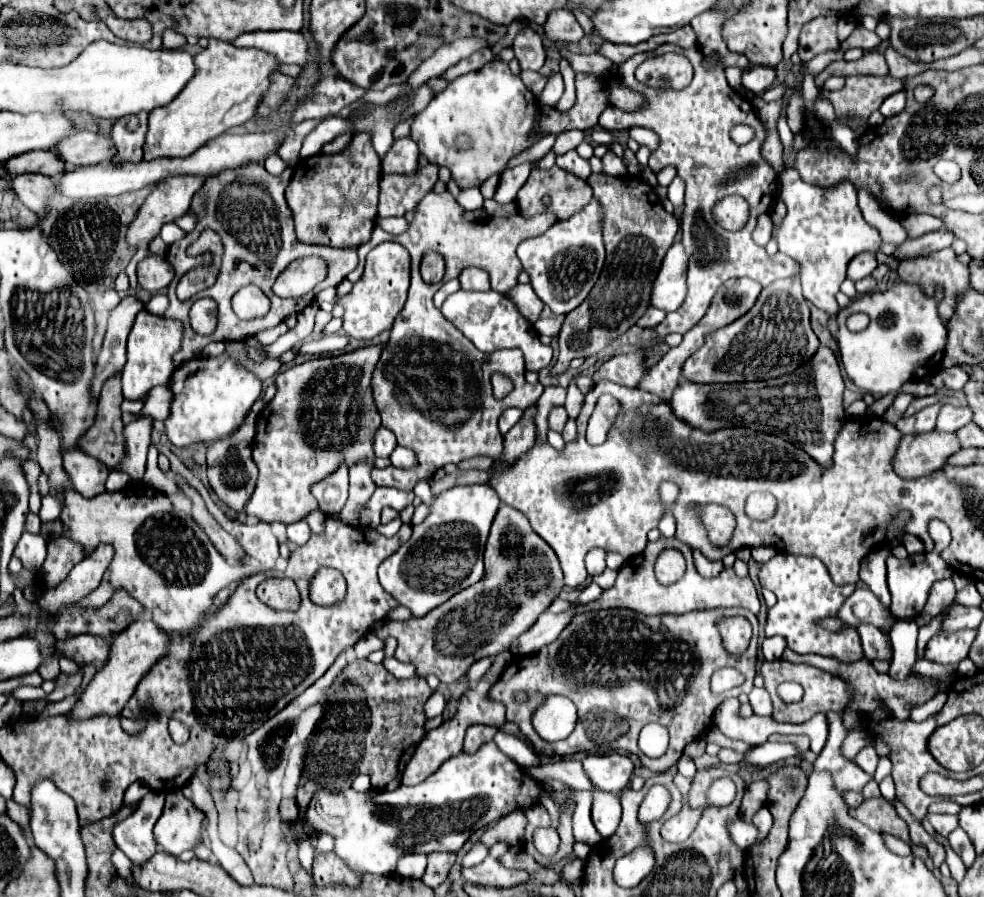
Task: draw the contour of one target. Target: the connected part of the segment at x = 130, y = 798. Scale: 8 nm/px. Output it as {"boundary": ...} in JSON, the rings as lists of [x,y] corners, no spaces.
{"boundary":[[[132,783],[132,787],[126,789],[124,793],[124,805],[136,805],[150,789],[144,783]]]}

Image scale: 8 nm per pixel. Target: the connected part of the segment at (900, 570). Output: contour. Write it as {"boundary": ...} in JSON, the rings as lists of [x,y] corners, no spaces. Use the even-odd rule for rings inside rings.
{"boundary":[[[938,551],[910,555],[906,559],[896,559],[894,555],[890,555],[886,565],[888,565],[888,589],[892,593],[890,611],[892,611],[892,615],[896,615],[896,619],[914,619],[914,617],[918,617],[924,603],[926,603],[926,599],[928,599],[928,591],[930,591],[932,583],[938,581],[938,579],[946,579],[954,573],[952,567],[944,559],[940,559]]]}

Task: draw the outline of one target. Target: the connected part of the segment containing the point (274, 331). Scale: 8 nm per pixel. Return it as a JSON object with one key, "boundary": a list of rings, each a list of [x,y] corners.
{"boundary":[[[282,321],[280,325],[276,325],[276,327],[272,327],[272,329],[266,329],[266,331],[260,331],[258,335],[256,335],[256,339],[262,343],[262,345],[268,345],[268,343],[274,343],[280,335],[284,335],[288,331],[288,327],[286,327],[286,323]]]}

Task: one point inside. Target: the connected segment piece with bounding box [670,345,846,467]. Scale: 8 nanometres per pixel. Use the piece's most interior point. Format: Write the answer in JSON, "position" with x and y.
{"position":[805,407]}

